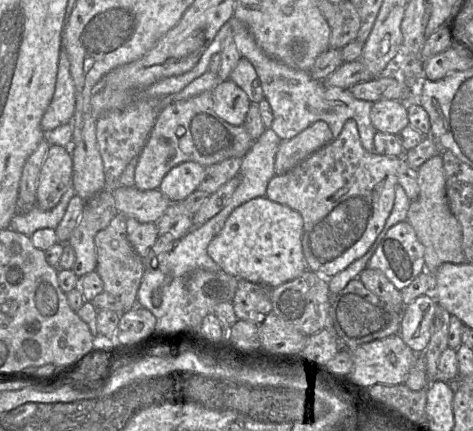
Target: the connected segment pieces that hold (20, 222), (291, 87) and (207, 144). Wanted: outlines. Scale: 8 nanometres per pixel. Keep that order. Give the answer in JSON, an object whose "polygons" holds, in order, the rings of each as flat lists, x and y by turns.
{"polygons":[[[71,183,69,189,53,209,44,211,37,206,34,206,29,212,17,213,12,218,9,229,29,237,39,229,49,228,55,230,64,217,70,200,75,195,76,192]],[[235,16,229,20,233,30,234,40,241,57,248,59,255,68,260,79,264,97,270,104,273,114,272,129,282,140,288,140,308,128,316,121,326,122,336,139,345,123,353,119,357,128,362,146,368,152,374,152,374,136,377,130,370,118,373,102,357,99,349,88,328,87,323,81,313,79,309,72,291,68,282,62,267,55,256,43,246,25]],[[212,91,173,101,159,112,139,154,134,187,141,191,158,189,165,175,183,162,193,161,207,167,228,158,243,158,253,142,244,125,232,125,215,112]]]}

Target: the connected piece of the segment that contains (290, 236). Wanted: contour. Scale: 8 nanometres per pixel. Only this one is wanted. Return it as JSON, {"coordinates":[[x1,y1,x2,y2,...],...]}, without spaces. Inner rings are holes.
{"coordinates":[[266,196,257,197,233,210,222,230,209,243,207,253,222,271,238,280,275,288,308,269,302,234,303,218,299,212]]}

